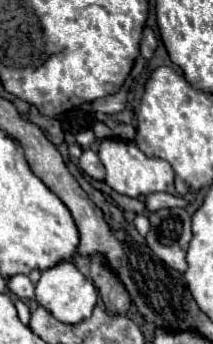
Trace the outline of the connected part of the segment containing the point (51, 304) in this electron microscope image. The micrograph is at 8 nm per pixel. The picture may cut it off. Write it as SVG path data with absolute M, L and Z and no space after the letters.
M61 260L59 264L55 264L53 268L45 270L35 286L35 300L45 306L59 322L65 324L77 324L83 318L91 316L91 310L97 302L97 290L95 286L75 268L73 262Z

